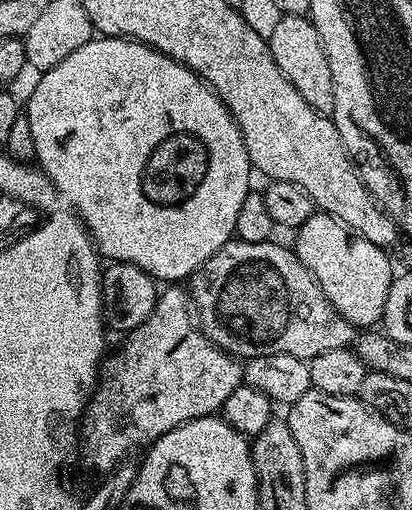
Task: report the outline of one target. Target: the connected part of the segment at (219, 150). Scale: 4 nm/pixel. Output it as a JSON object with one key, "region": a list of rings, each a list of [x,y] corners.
{"region":[[[95,37],[76,49],[76,53],[64,57],[64,61],[60,61],[60,65],[56,65],[51,71],[41,72],[39,79],[42,80],[35,85],[30,100],[24,103],[24,113],[32,129],[33,158],[37,166],[54,182],[54,188],[62,194],[63,200],[69,204],[74,214],[82,220],[95,247],[105,258],[107,255],[107,260],[135,263],[158,281],[186,281],[204,265],[204,261],[211,259],[225,243],[231,242],[240,205],[244,205],[244,197],[252,190],[250,158],[240,129],[230,116],[230,110],[189,67],[169,59],[167,55],[145,43],[125,37]]]}

